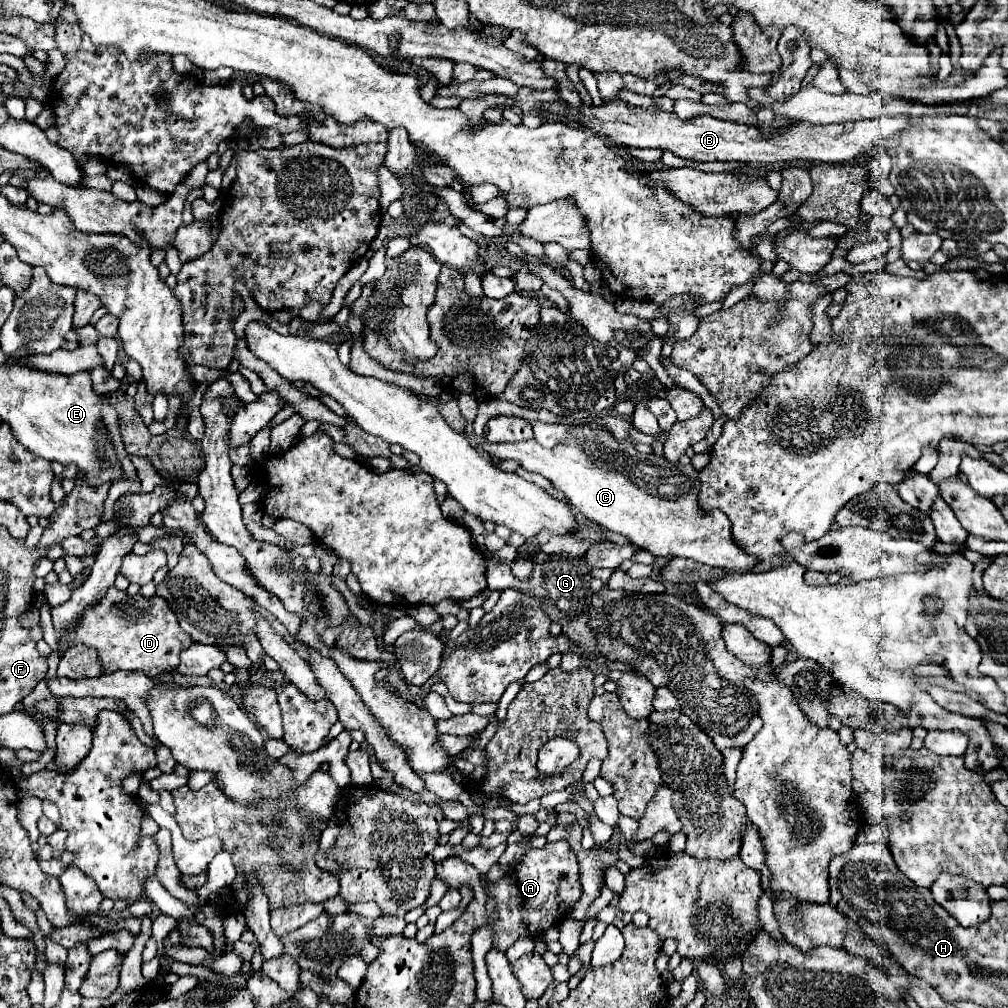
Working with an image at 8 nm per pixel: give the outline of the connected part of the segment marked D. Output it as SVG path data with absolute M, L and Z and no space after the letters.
M111 587L101 603L87 609L79 625L69 629L67 639L71 645L85 643L95 647L99 661L103 663L103 673L143 671L149 677L157 677L169 669L175 669L179 665L179 653L193 643L189 635L179 627L177 617L167 615L173 615L173 611L163 597L155 595L145 599L139 593L135 597L127 597L125 591Z

